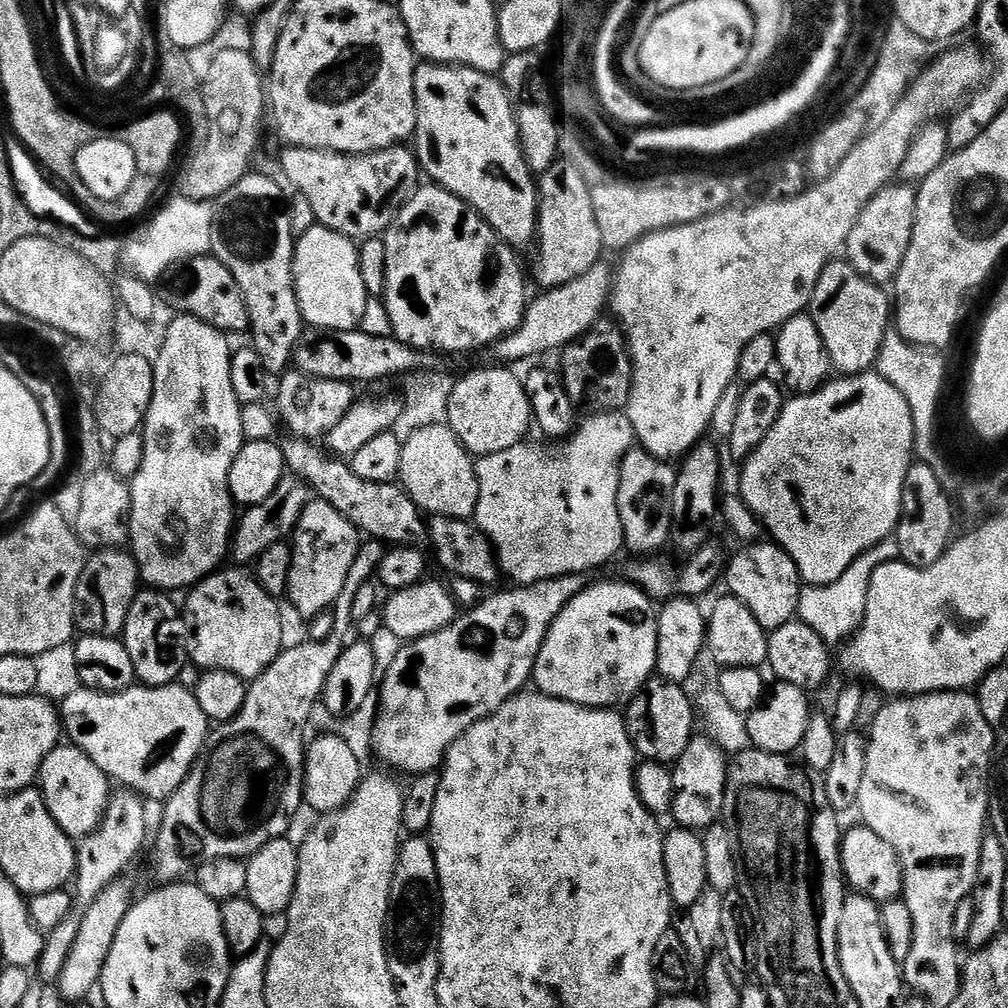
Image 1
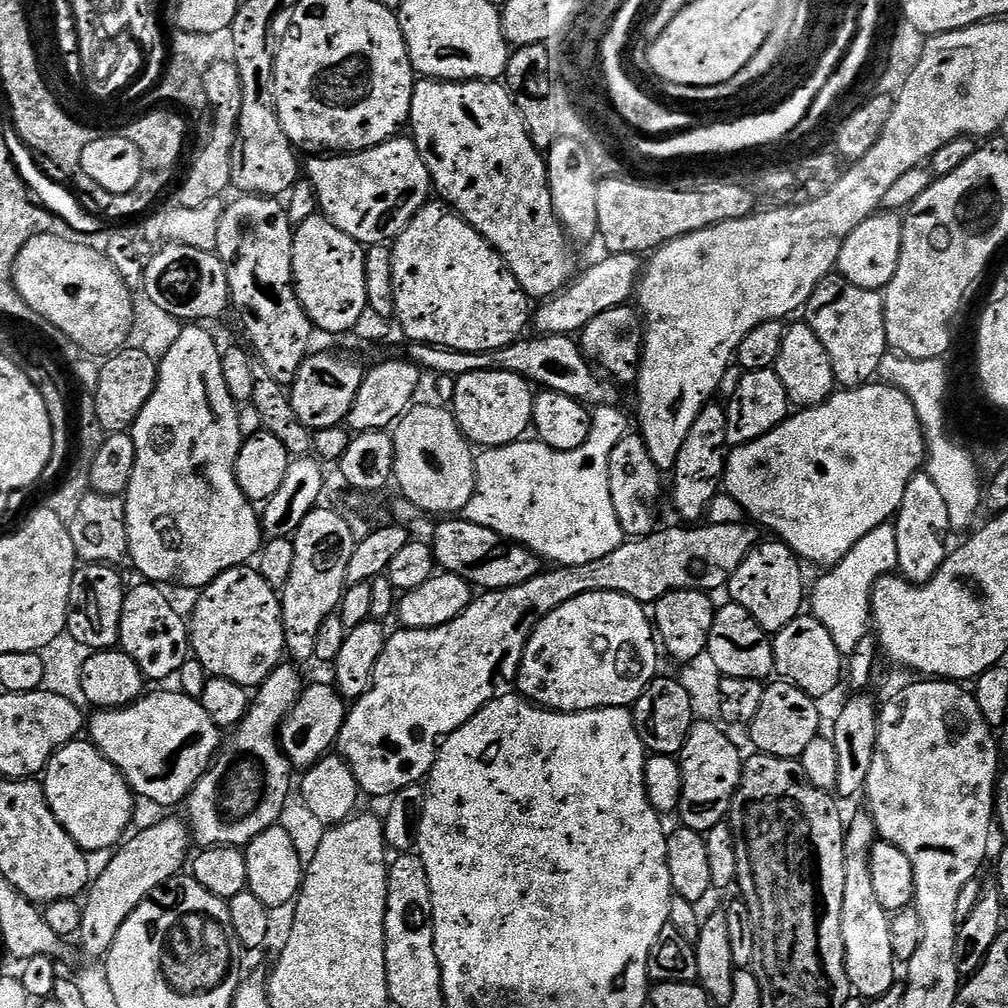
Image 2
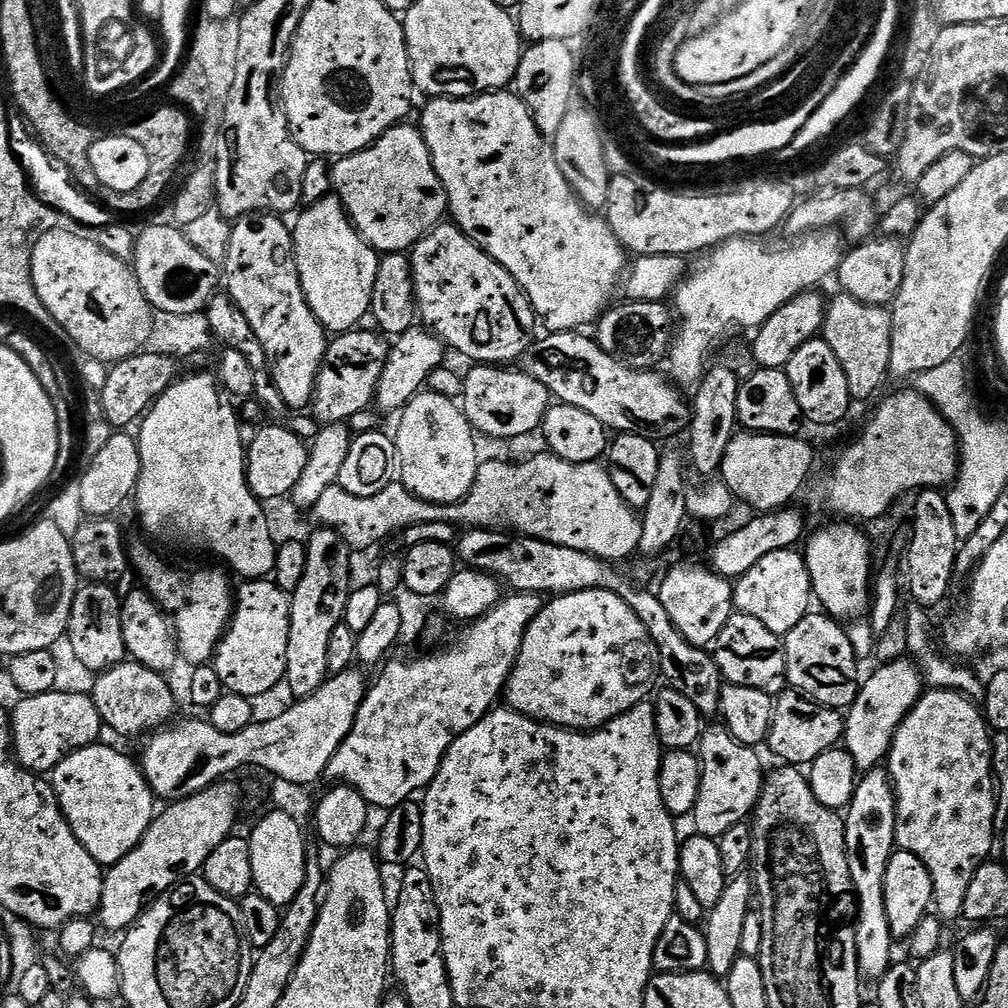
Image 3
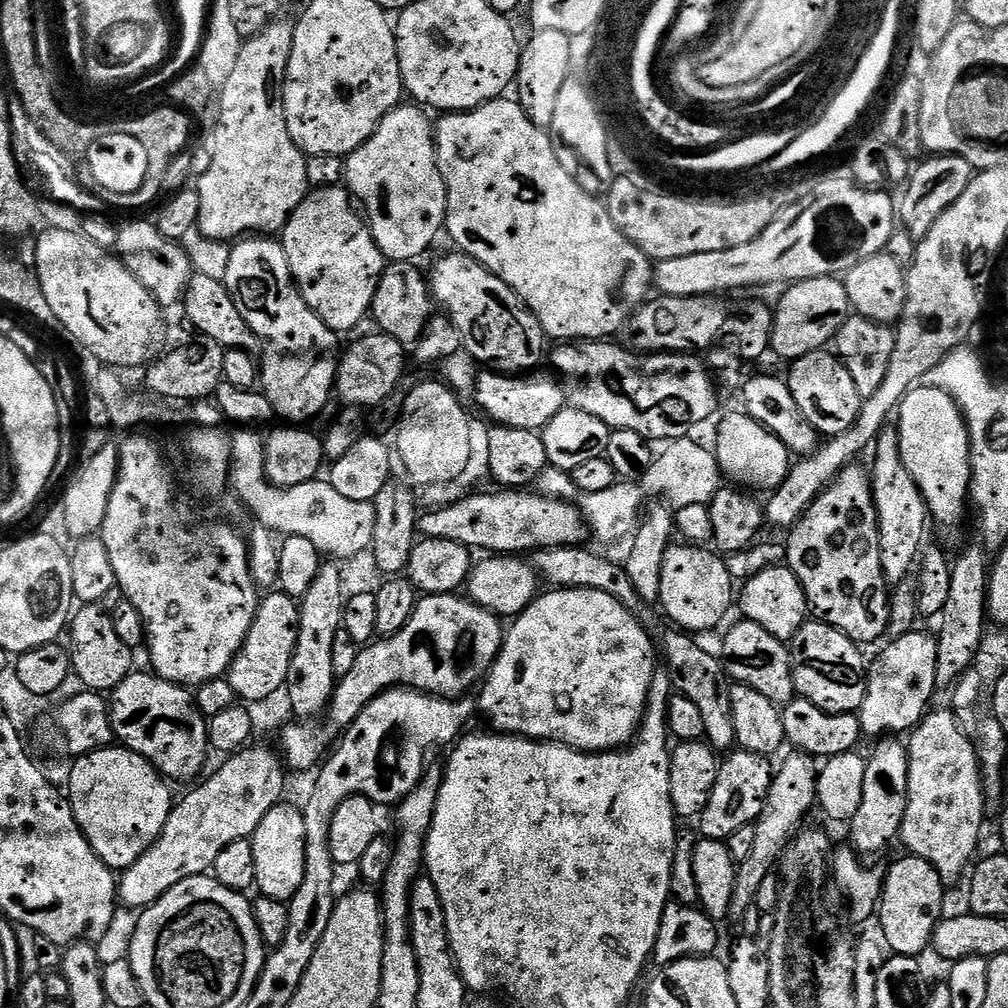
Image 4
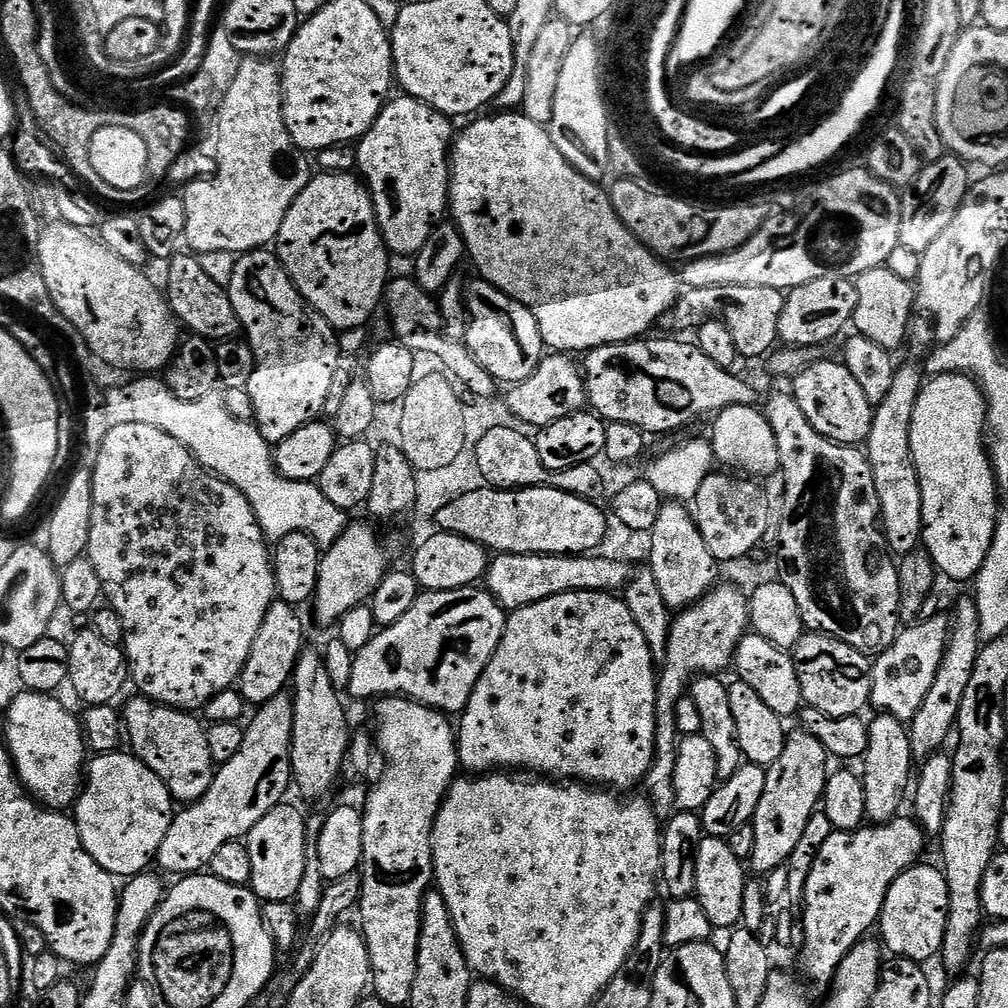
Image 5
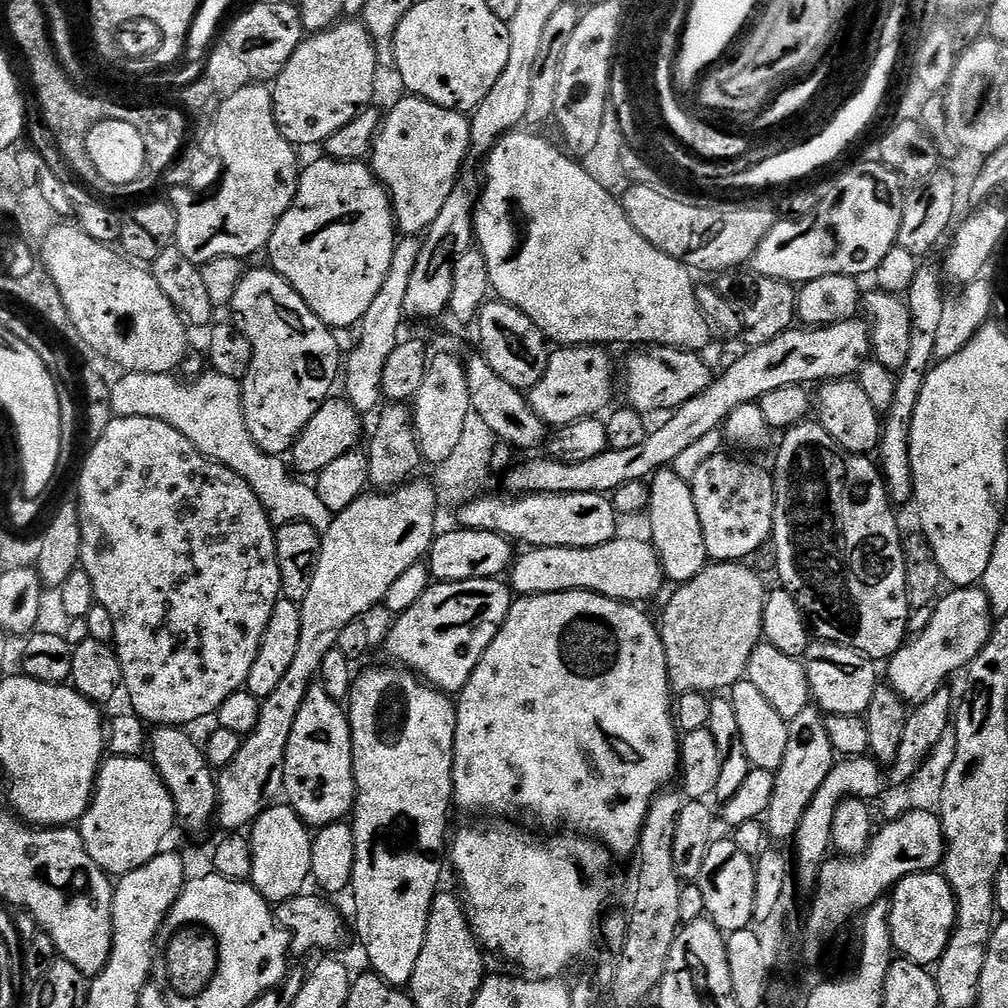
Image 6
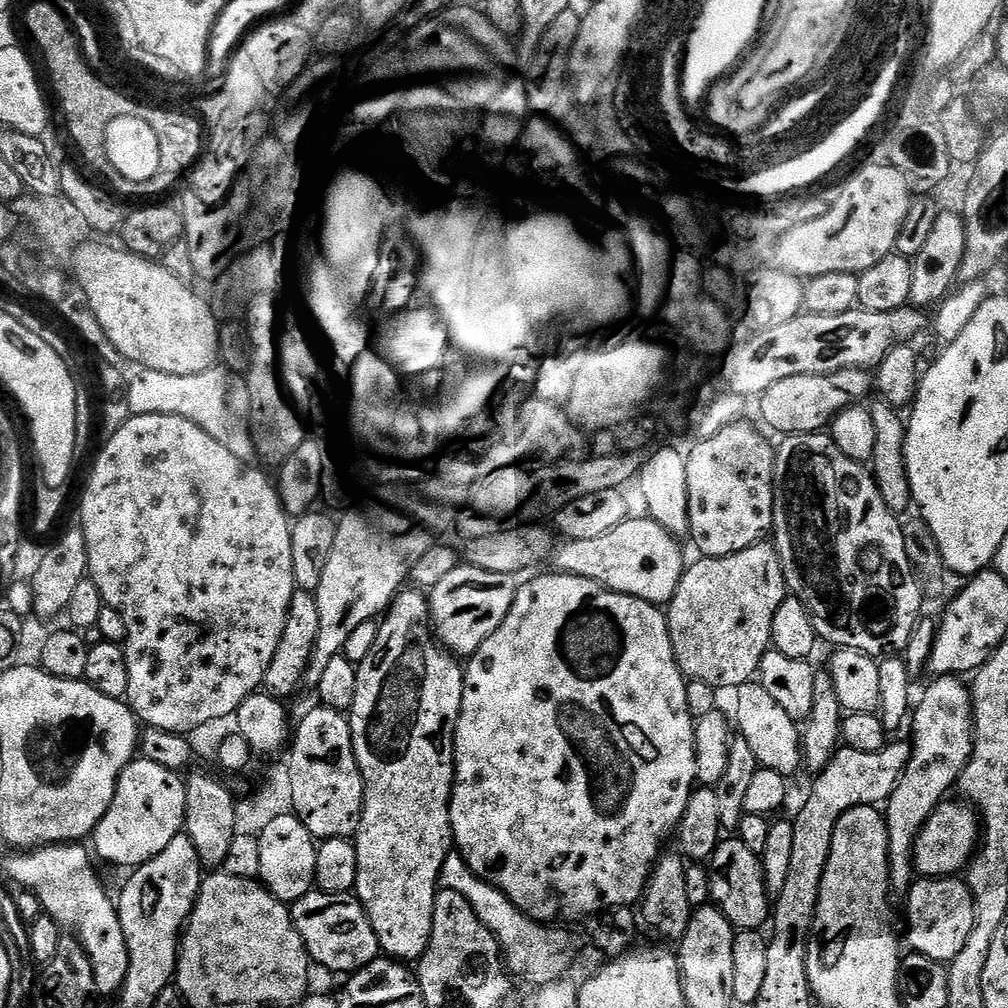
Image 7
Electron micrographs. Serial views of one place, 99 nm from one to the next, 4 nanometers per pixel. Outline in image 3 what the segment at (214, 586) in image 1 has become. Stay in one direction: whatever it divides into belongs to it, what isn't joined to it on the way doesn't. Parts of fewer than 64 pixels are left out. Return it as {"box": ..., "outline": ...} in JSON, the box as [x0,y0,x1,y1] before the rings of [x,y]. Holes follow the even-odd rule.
{"box":[214,579,290,698],"outline":[[[271,579],[241,583],[234,596],[232,621],[216,648],[214,667],[223,687],[249,698],[264,696],[281,687],[286,674],[286,646],[290,642],[289,593]]]}

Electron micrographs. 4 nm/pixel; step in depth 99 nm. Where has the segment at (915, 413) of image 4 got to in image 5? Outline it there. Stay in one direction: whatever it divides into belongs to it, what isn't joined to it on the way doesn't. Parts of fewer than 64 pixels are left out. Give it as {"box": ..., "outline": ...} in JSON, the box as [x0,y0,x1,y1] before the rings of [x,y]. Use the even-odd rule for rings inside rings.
{"box":[910,372,1002,581],"outline":[[[951,372],[945,376],[931,377],[925,383],[924,387],[920,390],[920,397],[918,402],[914,406],[914,418],[910,422],[910,430],[914,435],[910,438],[910,446],[912,447],[912,457],[916,463],[916,469],[920,475],[920,485],[922,486],[922,506],[924,507],[924,534],[922,537],[922,544],[929,555],[932,556],[932,560],[937,569],[941,573],[944,572],[952,580],[968,580],[971,581],[975,578],[979,572],[980,567],[986,562],[986,556],[990,553],[990,548],[994,542],[995,530],[997,519],[1001,515],[1002,509],[1000,509],[1000,496],[996,493],[998,489],[998,481],[996,478],[996,470],[992,467],[992,458],[988,455],[986,447],[986,421],[988,419],[988,402],[984,398],[984,390],[980,387],[979,383],[973,377],[967,374],[961,374],[959,372]],[[920,424],[936,424],[936,428],[929,430],[925,436],[916,434],[920,432]]]}

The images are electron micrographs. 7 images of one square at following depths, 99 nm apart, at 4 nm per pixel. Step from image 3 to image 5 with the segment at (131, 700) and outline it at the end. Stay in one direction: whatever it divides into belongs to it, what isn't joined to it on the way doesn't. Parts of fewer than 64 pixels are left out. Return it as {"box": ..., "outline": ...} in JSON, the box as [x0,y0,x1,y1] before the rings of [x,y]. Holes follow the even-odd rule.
{"box":[122,694,218,806],"outline":[[[136,694],[122,708],[126,740],[129,745],[132,743],[132,755],[144,761],[147,768],[154,770],[154,774],[158,774],[158,778],[162,778],[162,782],[170,790],[173,801],[184,806],[201,800],[206,790],[210,790],[218,767],[210,754],[205,721],[199,716],[200,721],[196,716],[199,715],[183,708],[160,704],[143,694]]]}

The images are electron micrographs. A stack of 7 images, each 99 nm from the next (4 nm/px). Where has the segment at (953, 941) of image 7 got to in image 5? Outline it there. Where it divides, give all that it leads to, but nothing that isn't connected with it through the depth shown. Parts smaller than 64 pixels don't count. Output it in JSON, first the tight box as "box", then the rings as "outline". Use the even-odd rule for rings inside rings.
{"box":[878,862,948,962],"outline":[[[917,862],[890,886],[878,921],[878,936],[891,955],[925,962],[941,955],[948,925],[948,880],[939,867]]]}

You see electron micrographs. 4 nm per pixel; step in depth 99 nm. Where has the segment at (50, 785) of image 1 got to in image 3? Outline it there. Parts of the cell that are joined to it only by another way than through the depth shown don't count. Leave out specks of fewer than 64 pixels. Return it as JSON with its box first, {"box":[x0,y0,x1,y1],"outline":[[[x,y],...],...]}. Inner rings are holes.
{"box":[50,742,157,866],"outline":[[[97,742],[89,748],[79,748],[71,752],[64,761],[52,769],[50,783],[60,803],[62,814],[66,822],[74,830],[78,842],[101,866],[111,866],[126,858],[130,850],[134,850],[142,842],[146,830],[151,826],[154,817],[157,815],[157,797],[148,780],[144,777],[144,770],[135,759],[131,760],[124,752],[111,748],[105,742]]]}

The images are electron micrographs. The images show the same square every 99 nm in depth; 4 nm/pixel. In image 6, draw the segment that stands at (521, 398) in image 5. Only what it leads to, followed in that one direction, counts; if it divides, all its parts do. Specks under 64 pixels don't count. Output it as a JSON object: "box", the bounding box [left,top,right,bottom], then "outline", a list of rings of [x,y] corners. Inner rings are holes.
{"box":[527,346,612,430],"outline":[[[560,346],[548,357],[546,374],[527,393],[528,403],[545,424],[561,430],[580,420],[599,417],[600,411],[612,400],[612,360],[600,346]]]}

